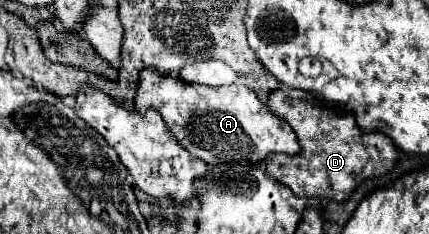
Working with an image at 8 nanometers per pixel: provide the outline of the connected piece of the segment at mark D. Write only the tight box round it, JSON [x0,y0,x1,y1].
[266,87,398,201]

